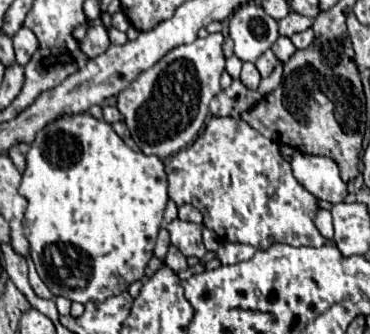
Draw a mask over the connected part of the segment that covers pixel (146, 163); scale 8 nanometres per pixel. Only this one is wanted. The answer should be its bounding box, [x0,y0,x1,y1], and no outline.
[19,113,167,303]

